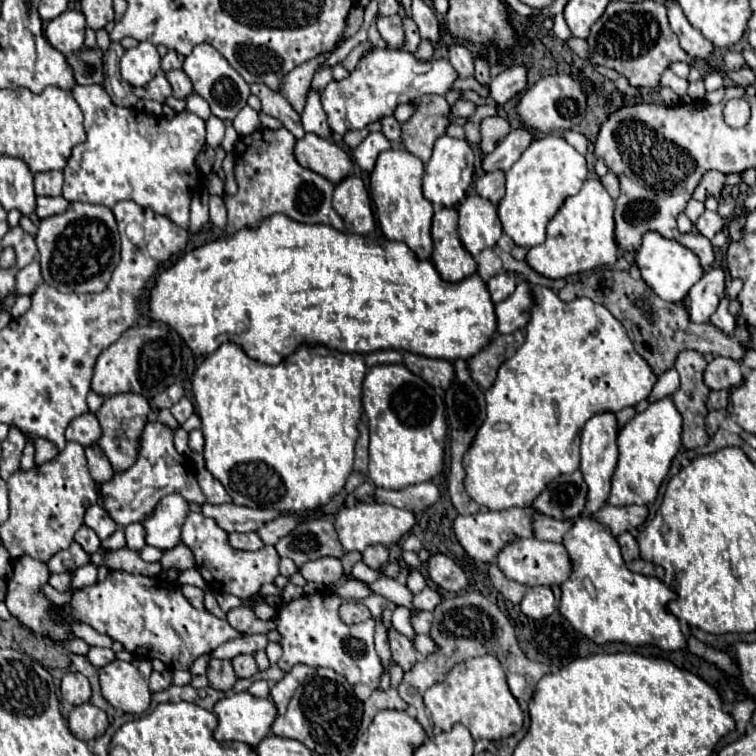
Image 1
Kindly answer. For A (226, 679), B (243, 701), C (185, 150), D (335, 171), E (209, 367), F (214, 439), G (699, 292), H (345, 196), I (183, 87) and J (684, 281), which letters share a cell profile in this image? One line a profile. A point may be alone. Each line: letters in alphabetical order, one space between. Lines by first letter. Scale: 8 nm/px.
A
B
C
D
E F
G
H
I
J

